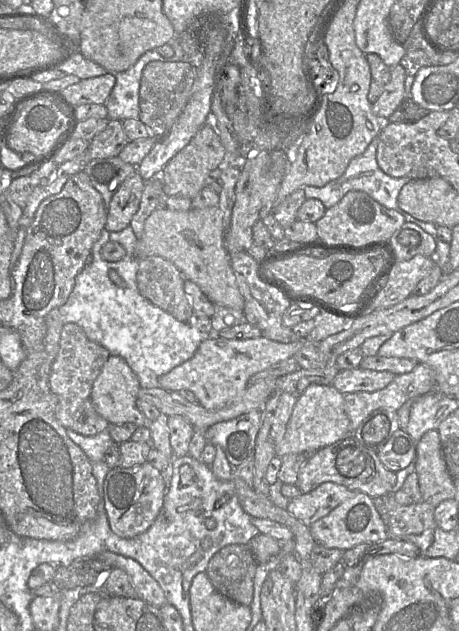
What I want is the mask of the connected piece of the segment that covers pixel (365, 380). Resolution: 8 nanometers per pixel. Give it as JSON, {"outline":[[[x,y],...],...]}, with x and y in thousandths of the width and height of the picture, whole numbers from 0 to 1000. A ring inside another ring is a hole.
{"outline":[[[780,582],[739,588],[723,612],[745,624],[815,621],[843,613],[861,596],[845,588],[813,588]]]}

